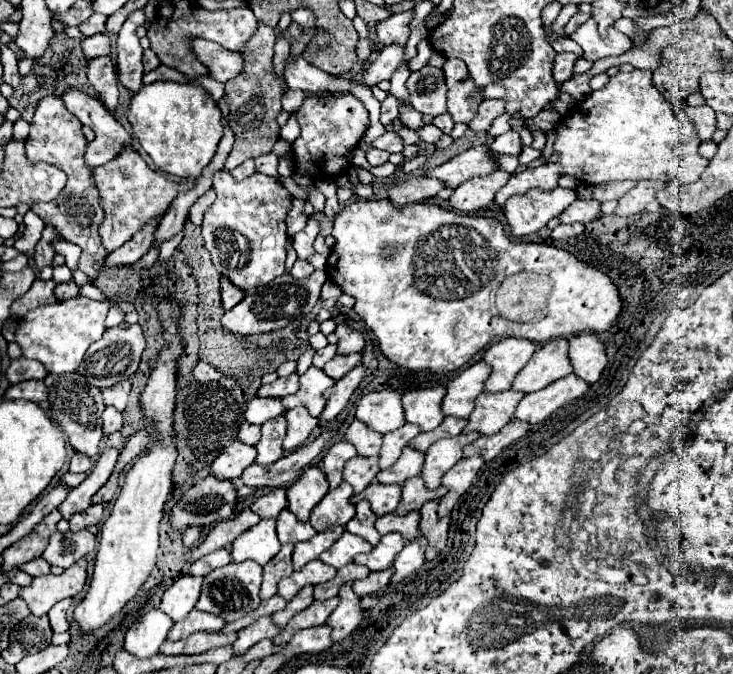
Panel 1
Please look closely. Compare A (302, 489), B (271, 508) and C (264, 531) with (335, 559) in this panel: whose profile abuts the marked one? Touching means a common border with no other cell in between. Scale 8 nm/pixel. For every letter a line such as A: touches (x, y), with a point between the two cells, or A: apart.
A: apart
B: apart
C: apart

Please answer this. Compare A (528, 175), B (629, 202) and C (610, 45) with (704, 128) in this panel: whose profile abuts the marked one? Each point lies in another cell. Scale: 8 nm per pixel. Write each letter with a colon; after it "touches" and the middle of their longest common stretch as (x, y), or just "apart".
A: touches (691, 123)
B: apart
C: apart

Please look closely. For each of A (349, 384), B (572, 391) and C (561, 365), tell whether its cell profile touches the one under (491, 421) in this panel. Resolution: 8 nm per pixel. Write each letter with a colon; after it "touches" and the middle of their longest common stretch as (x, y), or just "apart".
A: apart
B: touches (517, 406)
C: touches (517, 390)

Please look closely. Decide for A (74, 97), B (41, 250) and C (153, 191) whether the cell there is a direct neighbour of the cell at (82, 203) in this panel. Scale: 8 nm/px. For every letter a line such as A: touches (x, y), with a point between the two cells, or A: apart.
A: touches (71, 111)
B: touches (54, 230)
C: touches (102, 212)

